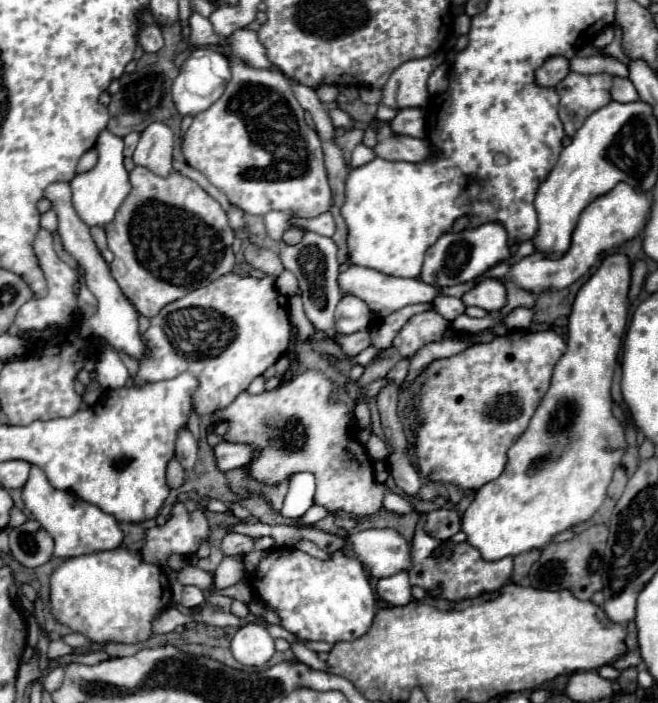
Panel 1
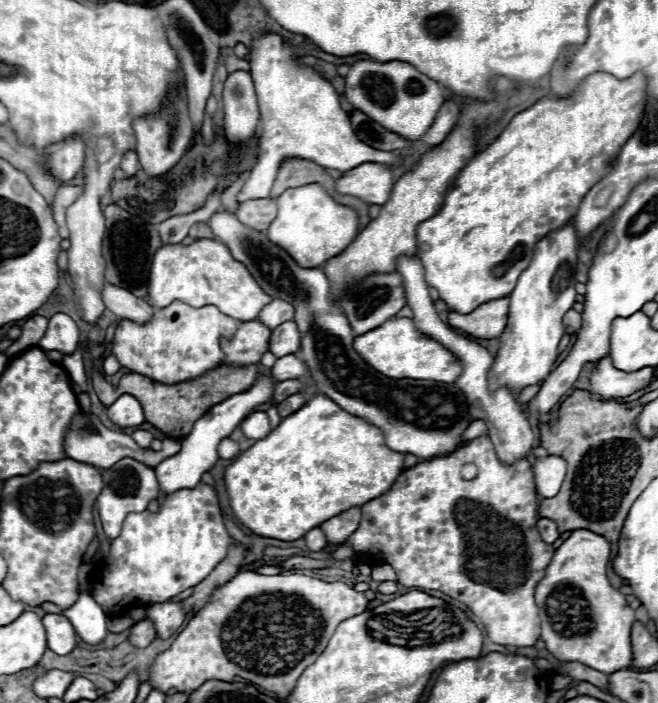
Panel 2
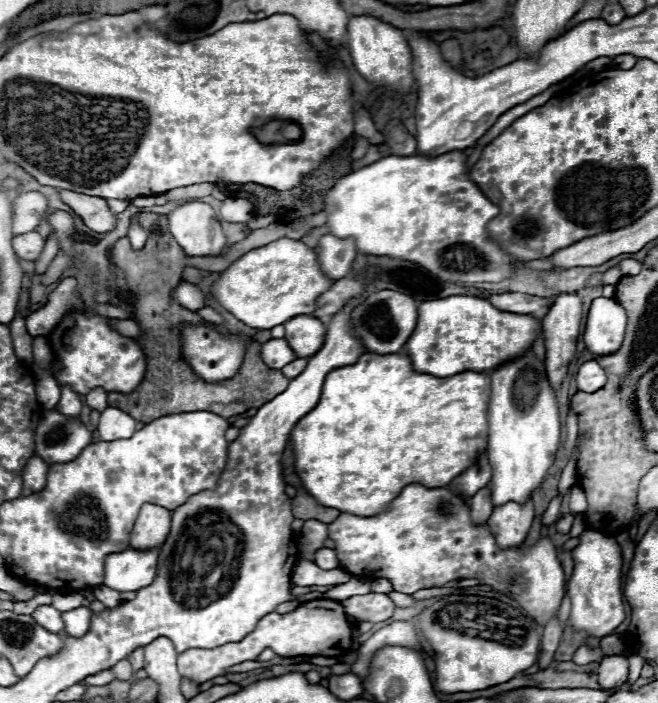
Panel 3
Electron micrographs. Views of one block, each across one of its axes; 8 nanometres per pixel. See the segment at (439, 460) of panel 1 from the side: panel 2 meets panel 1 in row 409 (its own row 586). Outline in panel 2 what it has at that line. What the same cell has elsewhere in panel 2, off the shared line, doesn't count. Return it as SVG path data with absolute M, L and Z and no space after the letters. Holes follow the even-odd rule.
M480 436L480 438L474 438L474 440L466 442L462 448L458 448L456 452L452 452L446 458L432 458L432 460L420 462L420 464L404 470L398 476L396 486L392 486L386 494L382 494L382 496L366 502L362 506L362 522L360 522L362 526L358 526L358 530L346 540L346 544L350 544L350 548L354 548L356 552L378 552L386 560L386 564L390 564L396 570L398 582L404 584L404 586L412 586L412 588L420 588L420 590L440 590L440 592L446 592L448 596L464 602L484 622L484 630L486 630L486 634L488 634L488 638L492 642L524 648L524 646L534 646L534 642L540 638L540 620L538 620L538 606L534 602L534 590L536 590L538 582L542 580L544 570L550 564L552 556L554 556L552 544L546 544L540 538L540 532L536 528L538 518L540 518L538 516L538 494L536 494L536 486L534 486L534 476L532 476L530 462L522 458L522 460L514 462L512 466L502 464L496 458L496 452L494 452L494 446L492 446L490 438L488 436ZM468 464L476 466L476 476L470 478L470 480L462 478L462 470Z

